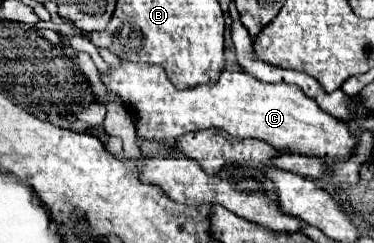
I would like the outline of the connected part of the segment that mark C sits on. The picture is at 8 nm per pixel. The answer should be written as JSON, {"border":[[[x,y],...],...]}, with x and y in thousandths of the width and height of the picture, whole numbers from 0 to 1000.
{"border":[[[324,251],[318,276],[291,276],[286,300],[270,300],[270,333],[291,383],[307,383],[324,399],[324,424],[356,481],[366,556],[377,572],[473,580],[500,547],[543,539],[559,523],[586,523],[586,531],[602,531],[612,556],[634,556],[650,572],[655,564],[703,572],[730,605],[778,613],[778,630],[890,646],[906,663],[933,654],[949,605],[949,572],[933,547],[933,531],[922,531],[922,514],[906,490],[858,457],[853,432],[837,407],[826,407],[794,350],[773,350],[773,342],[725,350],[725,342],[703,342],[676,317],[660,317],[660,300],[650,292],[634,292],[634,300],[596,292],[586,309],[580,350],[521,350],[500,366],[473,366],[425,267],[377,267],[377,259],[350,259],[350,251]]]}

